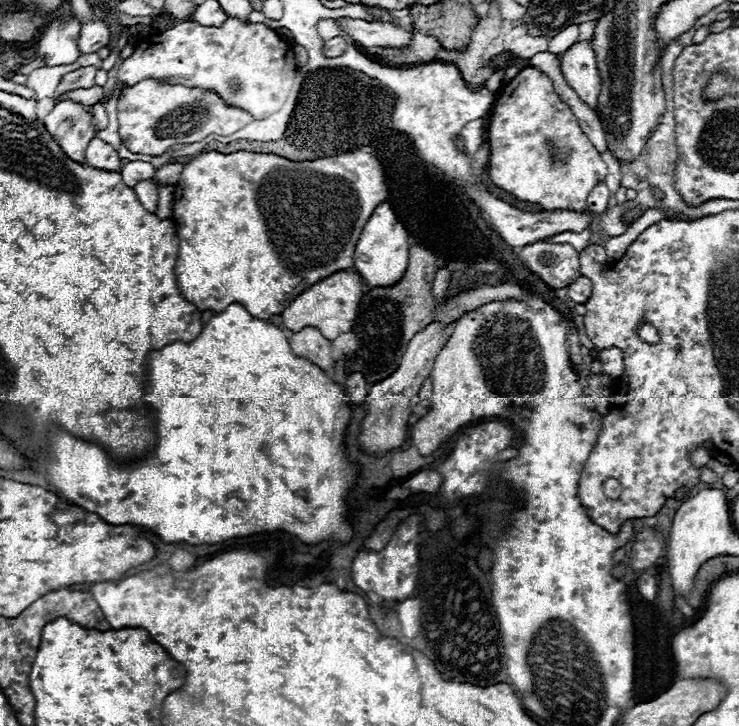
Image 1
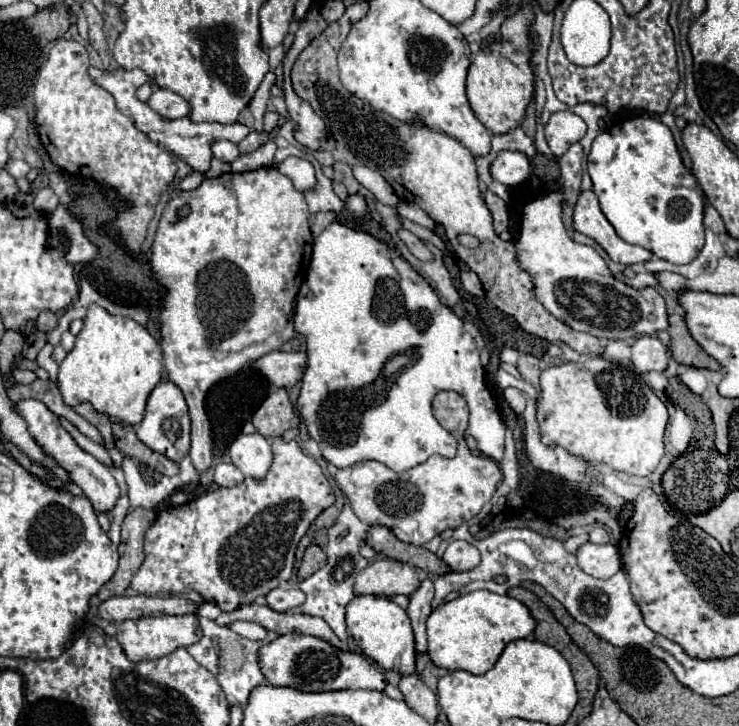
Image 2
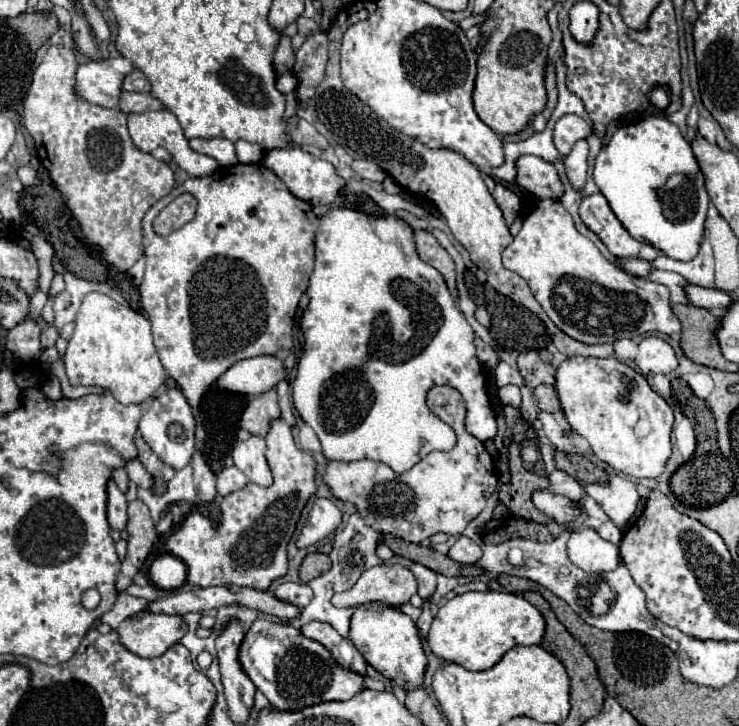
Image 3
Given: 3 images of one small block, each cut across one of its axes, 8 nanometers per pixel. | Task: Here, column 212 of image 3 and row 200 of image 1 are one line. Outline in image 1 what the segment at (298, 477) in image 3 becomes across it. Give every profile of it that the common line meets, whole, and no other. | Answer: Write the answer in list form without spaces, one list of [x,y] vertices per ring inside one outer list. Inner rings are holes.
[[[524,68],[498,92],[488,124],[490,180],[544,210],[586,210],[590,190],[608,174],[598,150],[586,140],[576,116],[554,92],[552,80],[538,68]]]

